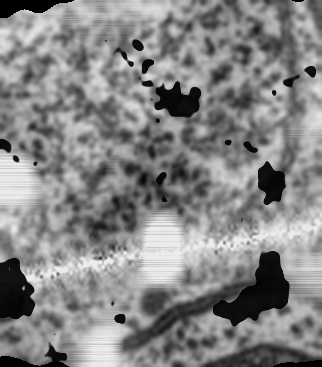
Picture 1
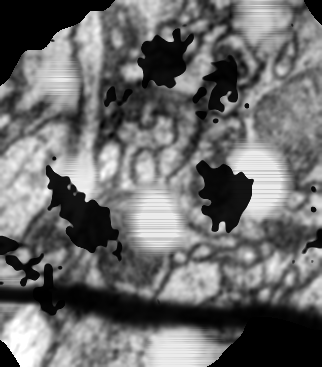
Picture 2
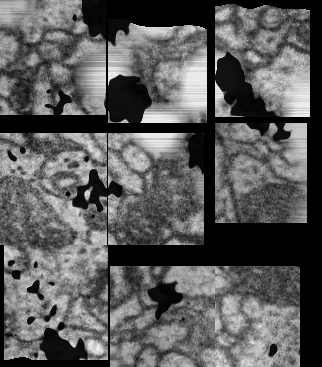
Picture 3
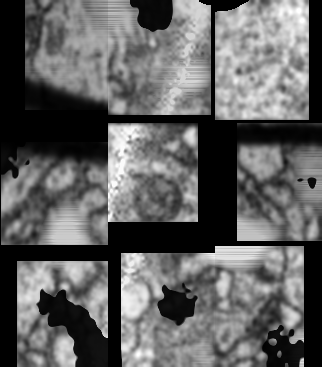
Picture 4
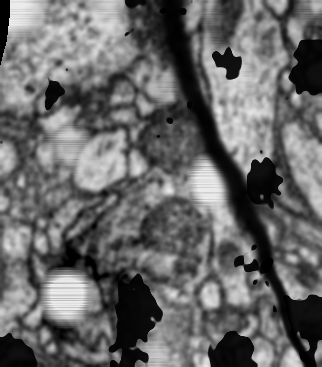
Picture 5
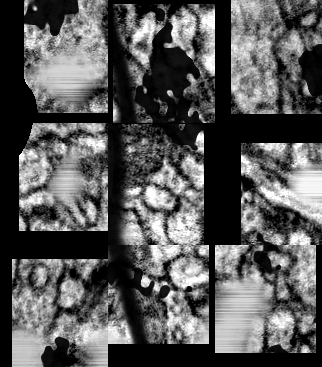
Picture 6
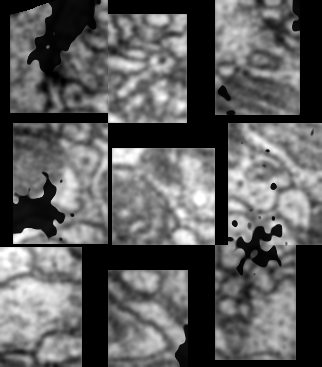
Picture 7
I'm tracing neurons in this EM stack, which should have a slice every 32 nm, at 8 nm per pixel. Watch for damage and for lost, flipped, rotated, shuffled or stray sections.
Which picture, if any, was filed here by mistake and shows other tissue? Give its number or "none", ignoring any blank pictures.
1

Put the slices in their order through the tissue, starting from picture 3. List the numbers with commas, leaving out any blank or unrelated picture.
3, 7, 6, 2, 4, 5

